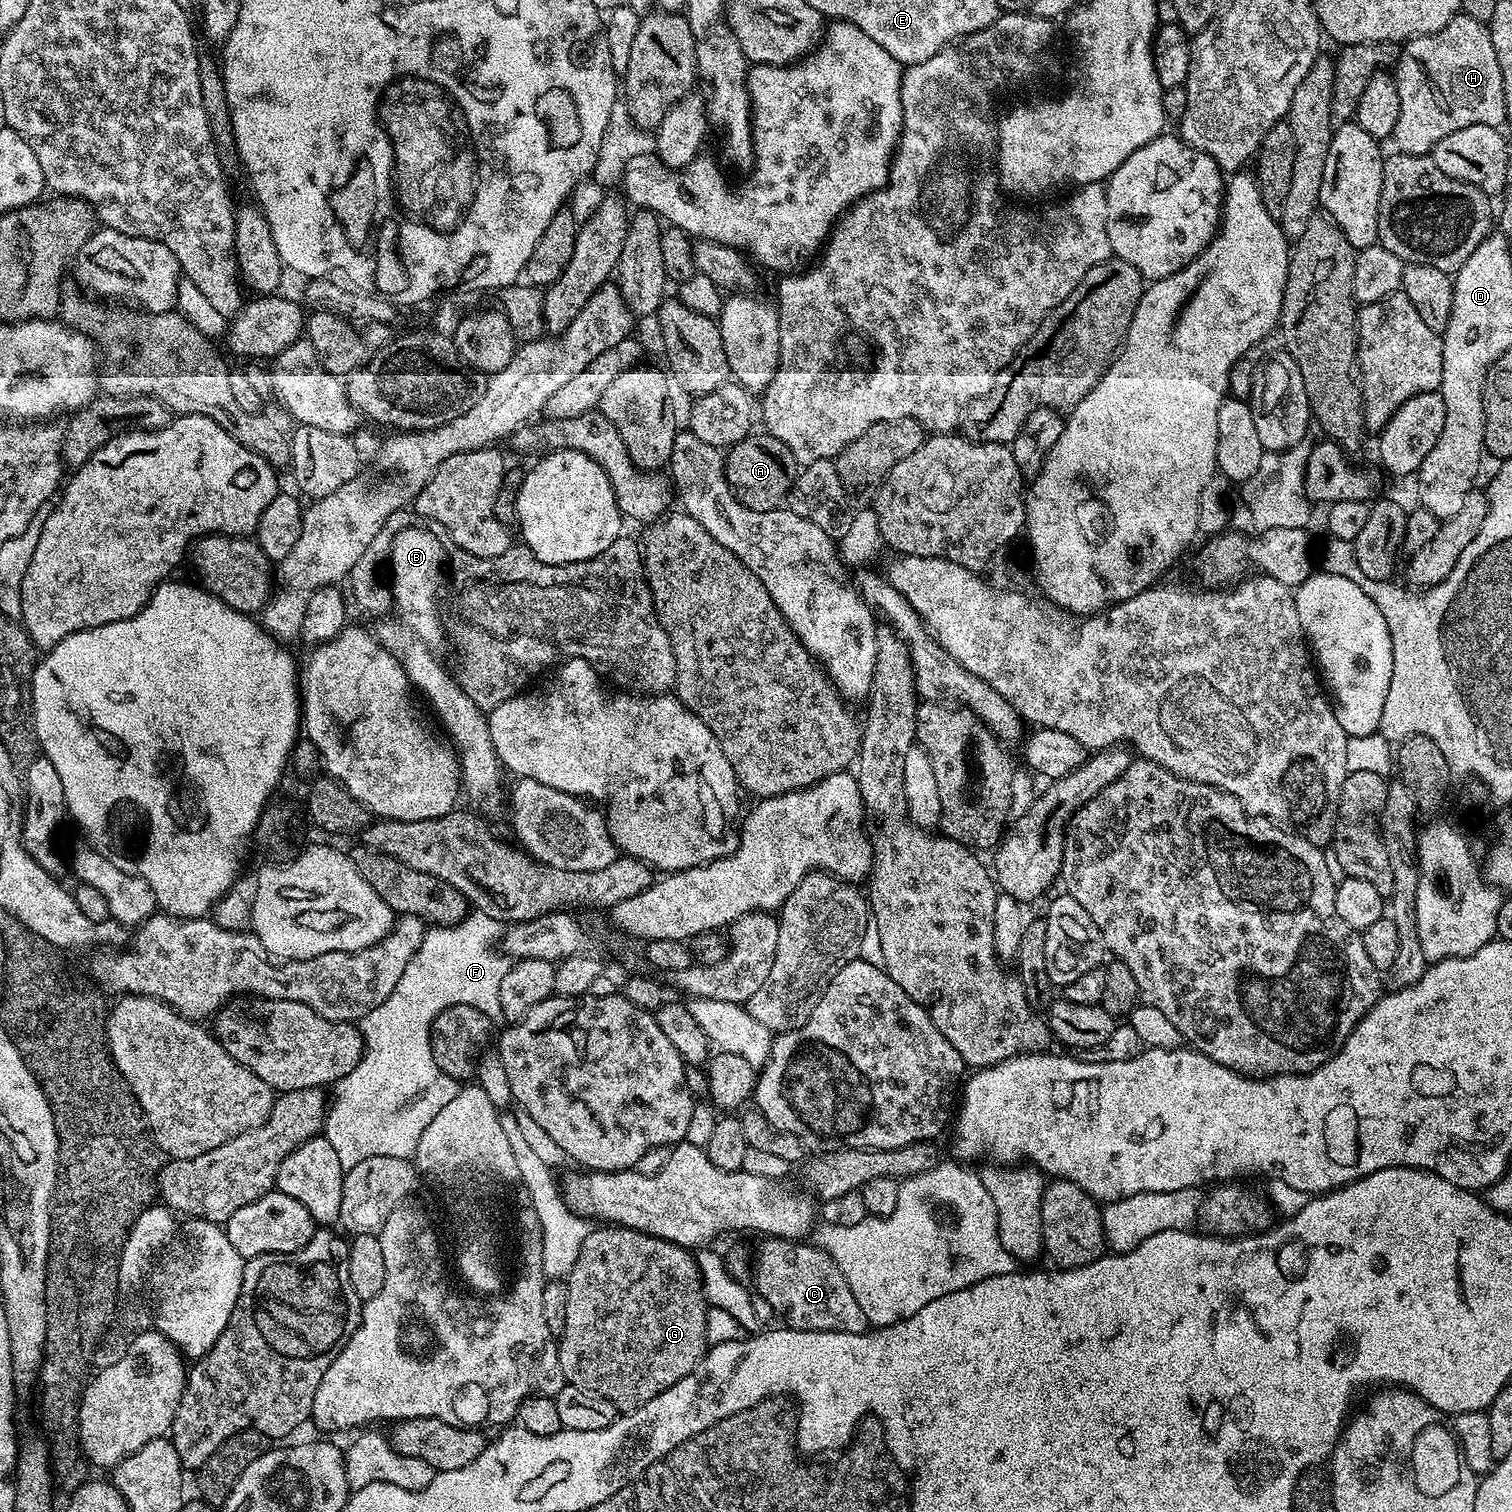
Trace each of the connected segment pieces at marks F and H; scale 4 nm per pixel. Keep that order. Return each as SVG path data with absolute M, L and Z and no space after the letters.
M475 910L469 911L468 915L460 920L457 924L447 926L432 926L425 931L424 941L420 949L414 954L414 958L410 958L410 962L406 966L406 970L402 974L402 978L398 978L398 986L394 986L394 994L390 994L390 998L386 998L386 1002L382 1002L382 1006L378 1006L374 1010L370 1010L370 1014L366 1014L358 1021L360 1033L364 1036L364 1053L362 1058L354 1070L350 1070L350 1074L346 1074L342 1079L336 1081L334 1091L331 1093L330 1103L326 1108L324 1118L324 1127L322 1134L330 1142L330 1146L334 1146L334 1150L338 1153L338 1162L342 1162L344 1169L350 1169L358 1162L362 1162L362 1158L374 1158L375 1156L385 1156L386 1158L402 1158L403 1160L412 1160L418 1150L418 1138L422 1138L422 1130L426 1130L426 1126L430 1126L430 1118L434 1118L434 1114L438 1114L438 1110L442 1110L442 1106L446 1106L446 1102L450 1102L450 1098L454 1098L454 1094L458 1090L458 1081L452 1076L448 1076L432 1059L432 1023L434 1018L438 1018L438 1014L442 1014L442 1010L446 1010L450 1006L474 1006L480 1008L482 1014L486 1014L489 1018L502 1017L502 1001L498 999L498 990L502 990L502 978L508 972L510 967L509 957L496 952L492 949L492 943L499 941L502 936L501 921L490 918L486 914Z
M1457 14L1442 30L1407 41L1401 47L1394 79L1398 86L1398 126L1394 126L1392 136L1396 140L1395 147L1406 154L1427 156L1442 138L1454 134L1454 130L1466 130L1466 126L1481 124L1500 128L1505 123L1502 70L1498 70L1498 54L1494 54L1490 27L1469 16Z

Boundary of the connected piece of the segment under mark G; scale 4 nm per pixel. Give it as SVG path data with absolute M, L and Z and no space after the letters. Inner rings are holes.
M596 1226L588 1233L588 1237L582 1242L582 1250L574 1262L572 1271L566 1277L568 1293L566 1294L566 1324L565 1330L558 1337L560 1349L560 1365L562 1374L567 1383L578 1386L590 1394L598 1394L606 1398L606 1402L614 1402L617 1413L627 1414L646 1406L650 1398L658 1398L662 1390L670 1390L686 1374L690 1374L698 1366L705 1352L710 1347L708 1339L708 1309L709 1303L704 1298L703 1282L700 1278L699 1266L696 1265L696 1257L689 1249L672 1244L657 1236L651 1236L645 1232L639 1232L633 1228L621 1228L619 1226Z

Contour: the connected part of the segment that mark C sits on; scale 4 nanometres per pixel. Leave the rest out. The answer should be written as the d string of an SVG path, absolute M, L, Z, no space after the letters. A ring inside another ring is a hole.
M775 1238L761 1239L760 1249L754 1252L754 1278L756 1276L755 1295L765 1300L789 1328L796 1328L799 1332L845 1332L858 1334L869 1331L870 1325L862 1306L858 1306L858 1298L844 1281L842 1270L838 1270L838 1262L830 1258L830 1254L823 1248L816 1247L812 1242L799 1240L778 1240Z

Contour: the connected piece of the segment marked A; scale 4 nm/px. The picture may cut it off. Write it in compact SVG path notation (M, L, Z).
M767 432L750 434L725 453L724 472L728 484L744 505L762 513L783 505L797 471L798 465L789 447Z

